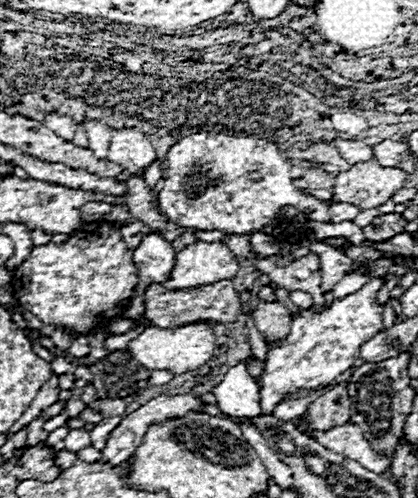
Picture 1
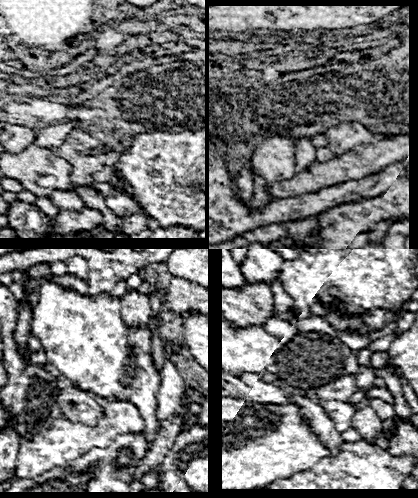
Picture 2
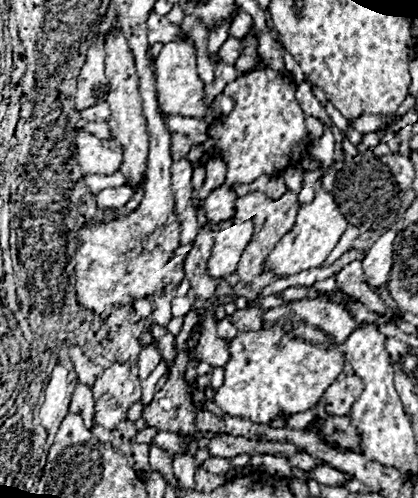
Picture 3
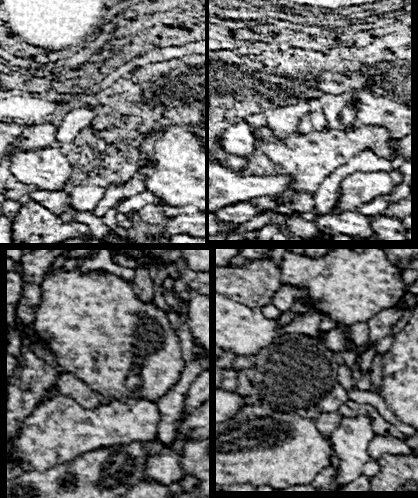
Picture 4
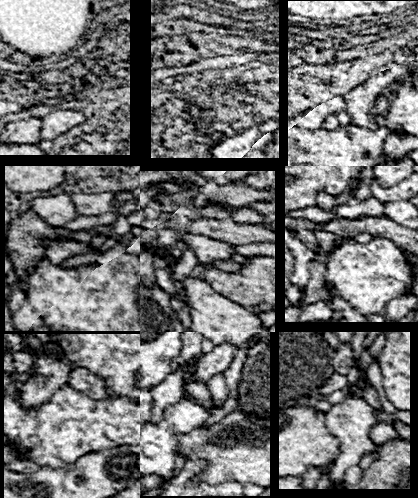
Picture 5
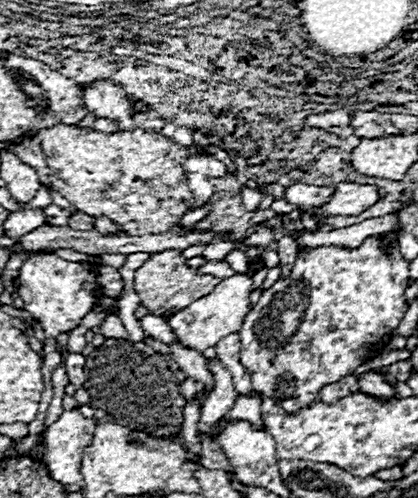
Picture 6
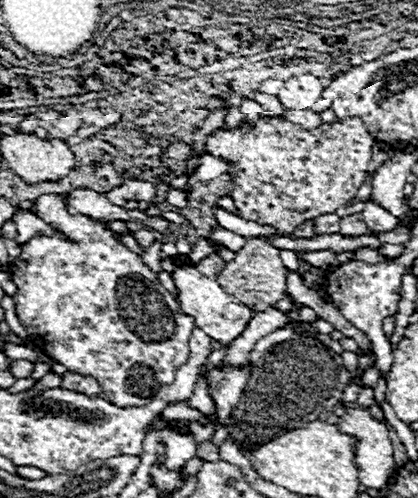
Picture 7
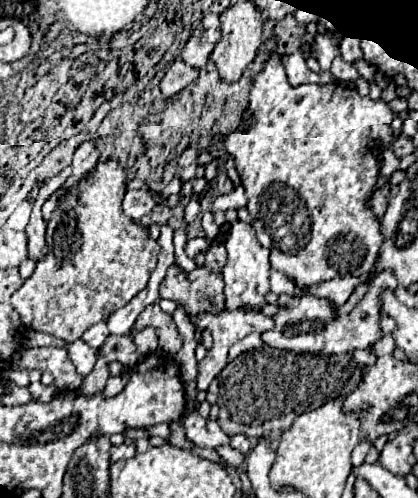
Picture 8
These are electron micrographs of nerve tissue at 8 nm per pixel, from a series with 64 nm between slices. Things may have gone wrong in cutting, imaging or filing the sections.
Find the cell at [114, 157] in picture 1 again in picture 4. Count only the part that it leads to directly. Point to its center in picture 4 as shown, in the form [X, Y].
[283, 121]

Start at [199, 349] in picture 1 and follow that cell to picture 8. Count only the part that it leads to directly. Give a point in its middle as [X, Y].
[246, 272]

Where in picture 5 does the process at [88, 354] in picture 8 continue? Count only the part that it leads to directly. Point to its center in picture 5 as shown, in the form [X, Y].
[404, 213]

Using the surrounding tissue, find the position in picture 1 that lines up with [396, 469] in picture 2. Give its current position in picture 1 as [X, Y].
[44, 497]

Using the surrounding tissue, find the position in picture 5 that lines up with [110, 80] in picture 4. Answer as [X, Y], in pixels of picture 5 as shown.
[96, 89]

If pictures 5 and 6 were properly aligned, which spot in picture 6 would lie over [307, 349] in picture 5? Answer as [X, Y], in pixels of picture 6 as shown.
[110, 367]

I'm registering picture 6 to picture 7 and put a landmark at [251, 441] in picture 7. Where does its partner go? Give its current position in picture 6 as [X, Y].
[169, 444]

